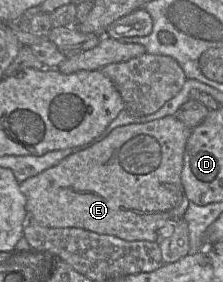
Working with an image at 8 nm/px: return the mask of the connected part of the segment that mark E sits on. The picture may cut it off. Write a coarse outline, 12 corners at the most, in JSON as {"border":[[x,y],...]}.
{"border":[[114,128],[20,183],[27,219],[156,241],[192,130]]}

